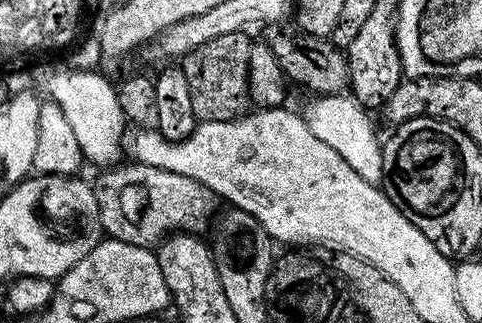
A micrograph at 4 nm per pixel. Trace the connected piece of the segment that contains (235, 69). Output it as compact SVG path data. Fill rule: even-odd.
M243 31L222 34L183 57L186 86L190 86L190 103L194 105L197 121L234 120L249 111L248 59L253 41L244 35Z

